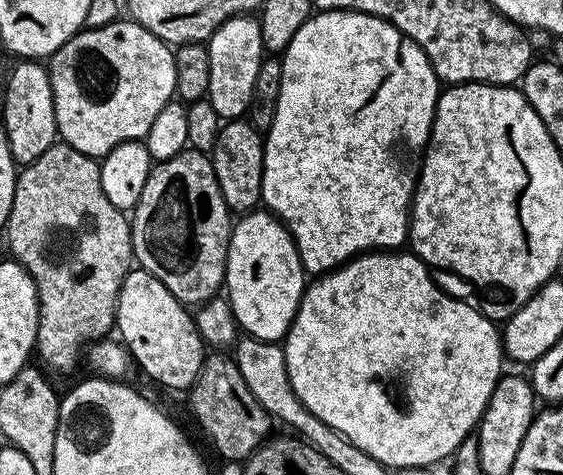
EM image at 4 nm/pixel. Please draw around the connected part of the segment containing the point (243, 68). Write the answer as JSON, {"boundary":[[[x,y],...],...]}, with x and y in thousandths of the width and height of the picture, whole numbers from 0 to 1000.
{"boundary":[[[426,34],[401,38],[378,67],[378,76],[366,91],[371,109],[371,185],[368,206],[378,227],[396,253],[425,253],[440,238],[449,177],[456,168],[460,137],[471,120],[467,69],[460,57],[458,36]]]}

